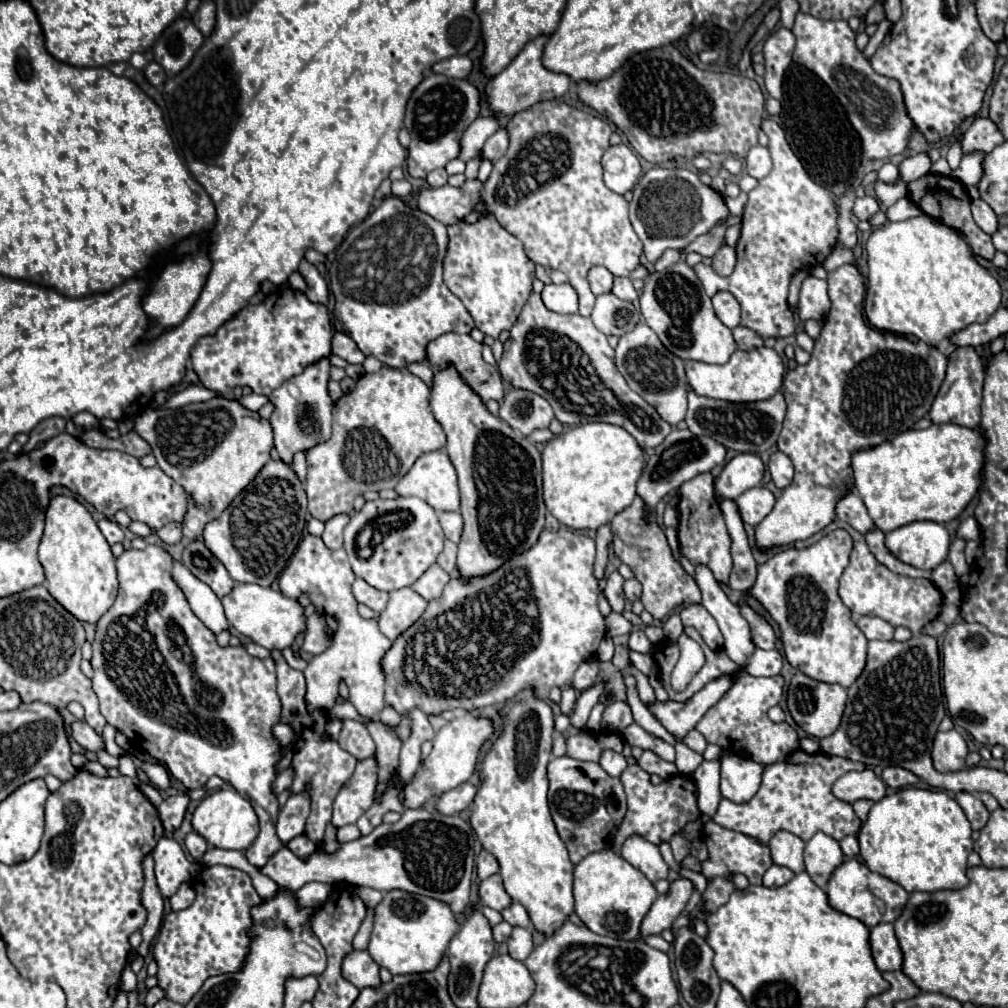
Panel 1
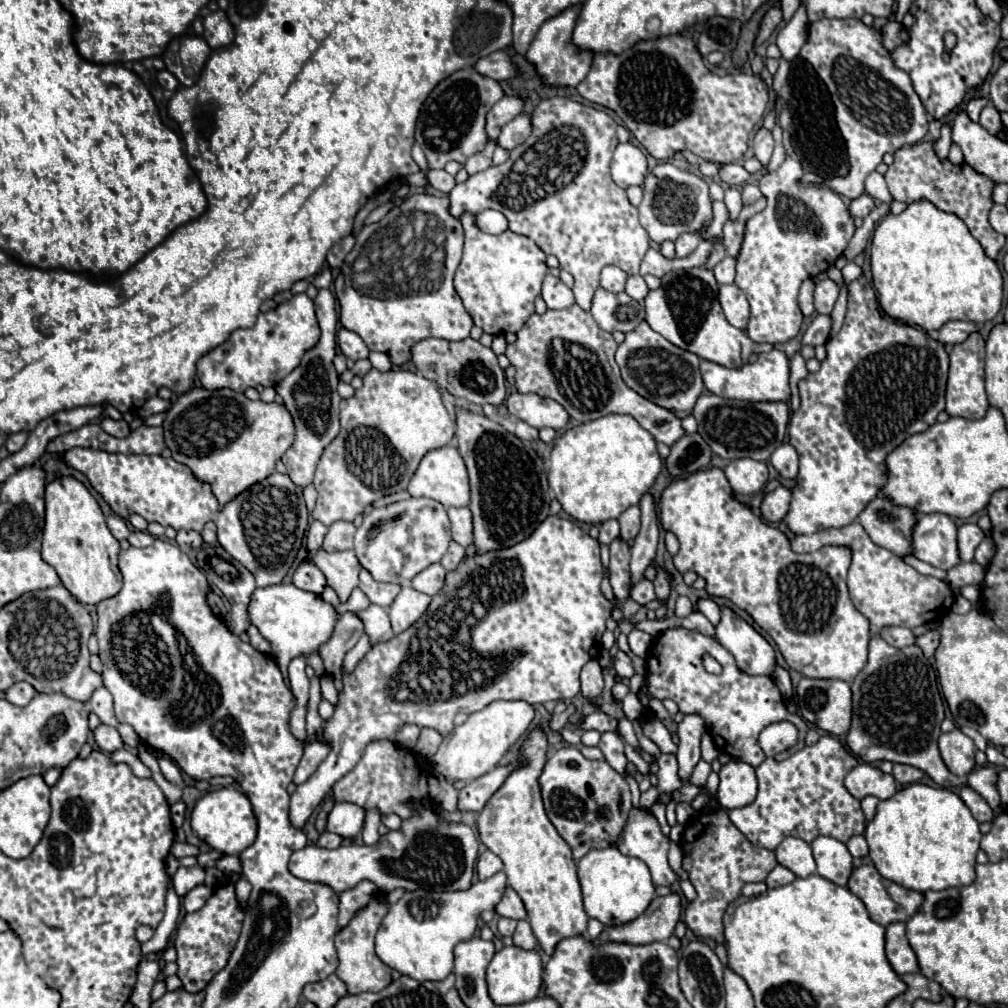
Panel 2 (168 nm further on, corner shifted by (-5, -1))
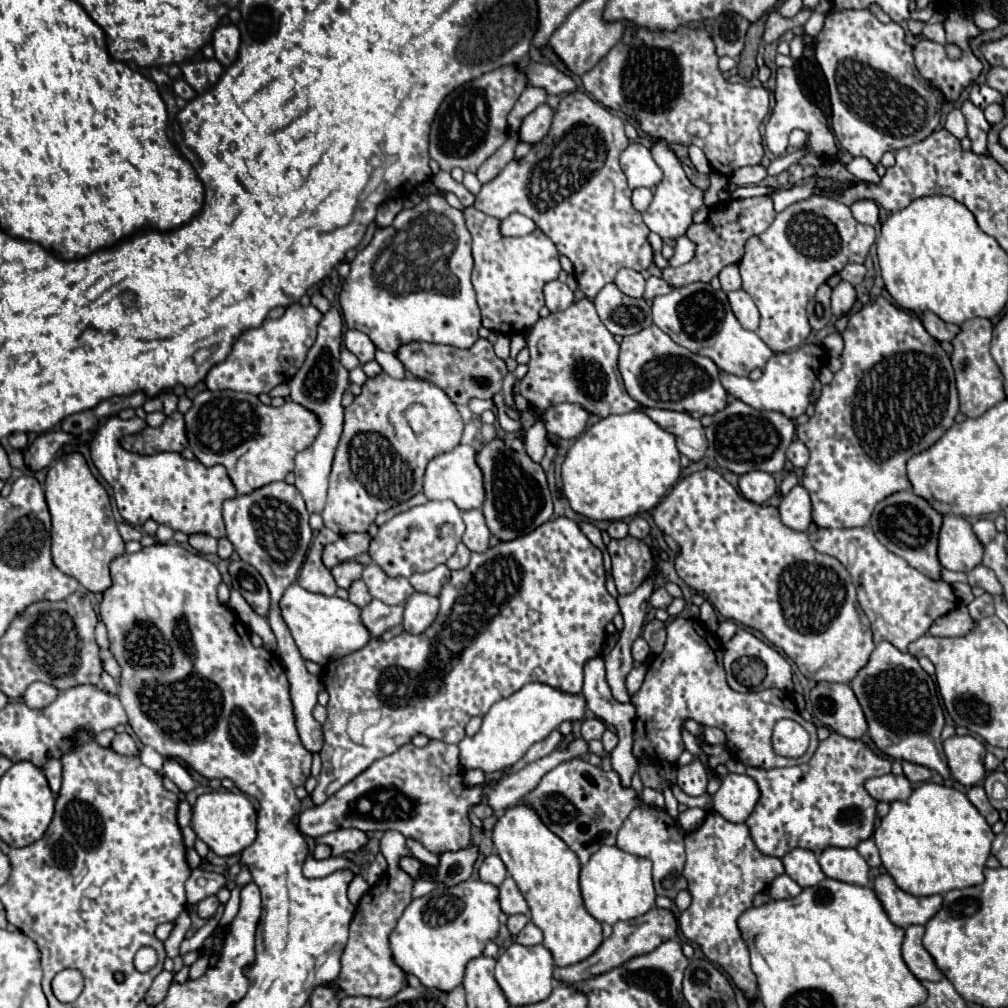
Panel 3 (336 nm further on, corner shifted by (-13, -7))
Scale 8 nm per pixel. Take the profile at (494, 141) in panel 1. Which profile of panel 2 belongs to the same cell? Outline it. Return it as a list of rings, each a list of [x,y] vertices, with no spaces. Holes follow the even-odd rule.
[[[520,113],[518,117],[514,117],[508,125],[504,125],[504,129],[500,131],[500,137],[498,137],[498,143],[512,151],[516,145],[522,145],[528,135],[532,131],[532,121],[530,121],[530,115],[528,113]]]

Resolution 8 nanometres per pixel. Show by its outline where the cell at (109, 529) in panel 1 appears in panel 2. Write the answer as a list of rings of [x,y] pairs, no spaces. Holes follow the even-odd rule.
[[[110,515],[110,517],[106,517],[106,521],[108,521],[108,529],[110,529],[110,533],[112,533],[118,541],[128,539],[130,529],[128,529],[128,525],[126,525],[126,521],[124,521],[122,517],[118,517],[118,515]]]

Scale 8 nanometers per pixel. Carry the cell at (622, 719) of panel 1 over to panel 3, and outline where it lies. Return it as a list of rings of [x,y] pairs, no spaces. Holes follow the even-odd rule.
[[[584,719],[582,721],[582,737],[586,741],[590,739],[602,739],[602,733],[606,731],[606,725],[600,719]]]

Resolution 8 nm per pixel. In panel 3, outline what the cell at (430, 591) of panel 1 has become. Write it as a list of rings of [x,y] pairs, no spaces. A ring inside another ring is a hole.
[[[438,565],[432,571],[412,575],[410,583],[418,593],[426,593],[426,595],[436,597],[442,591],[444,583],[448,583],[448,579],[450,579],[450,569],[446,565]]]

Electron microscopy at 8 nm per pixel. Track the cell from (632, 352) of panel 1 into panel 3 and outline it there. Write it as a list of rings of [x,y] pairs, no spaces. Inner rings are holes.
[[[650,325],[636,335],[624,337],[620,343],[618,369],[622,373],[628,395],[644,407],[672,409],[696,415],[714,415],[726,407],[728,393],[718,381],[718,367],[714,361],[674,343],[656,325]]]

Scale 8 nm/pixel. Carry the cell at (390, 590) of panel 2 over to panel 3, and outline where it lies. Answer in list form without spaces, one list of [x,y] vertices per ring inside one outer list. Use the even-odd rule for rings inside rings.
[[[370,563],[364,567],[362,581],[366,583],[370,595],[388,605],[404,605],[406,599],[414,593],[412,585],[404,577],[388,577],[378,565]]]

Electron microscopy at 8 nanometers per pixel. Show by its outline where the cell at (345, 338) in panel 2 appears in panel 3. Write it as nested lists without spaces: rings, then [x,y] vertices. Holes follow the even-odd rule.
[[[350,329],[350,331],[344,335],[344,343],[346,343],[346,349],[352,351],[352,353],[358,357],[360,365],[364,365],[364,363],[368,363],[368,361],[374,359],[376,347],[374,347],[374,343],[370,341],[370,337],[364,335],[362,331]]]

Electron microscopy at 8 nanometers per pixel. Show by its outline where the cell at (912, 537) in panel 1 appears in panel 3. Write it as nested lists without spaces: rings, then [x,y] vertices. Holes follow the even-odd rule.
[[[946,515],[938,535],[938,561],[944,569],[968,573],[982,561],[982,543],[966,519]]]

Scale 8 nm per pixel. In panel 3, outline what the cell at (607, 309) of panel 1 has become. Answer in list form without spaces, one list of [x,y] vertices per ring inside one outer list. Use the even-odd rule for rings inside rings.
[[[608,283],[596,295],[594,305],[612,335],[632,335],[652,325],[650,303],[624,295],[614,283]]]

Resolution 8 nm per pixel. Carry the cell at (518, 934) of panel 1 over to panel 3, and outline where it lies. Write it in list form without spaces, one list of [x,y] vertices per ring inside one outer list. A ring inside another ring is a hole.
[[[528,921],[526,927],[518,933],[516,941],[518,941],[520,945],[540,945],[540,943],[542,943],[542,931],[540,931],[532,921]]]

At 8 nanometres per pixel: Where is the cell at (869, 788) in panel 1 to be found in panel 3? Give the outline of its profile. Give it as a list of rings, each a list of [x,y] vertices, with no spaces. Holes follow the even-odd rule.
[[[882,775],[882,777],[872,777],[864,783],[866,791],[870,793],[870,797],[874,797],[876,801],[898,801],[898,799],[908,799],[908,795],[912,793],[912,783],[904,777],[904,775]]]

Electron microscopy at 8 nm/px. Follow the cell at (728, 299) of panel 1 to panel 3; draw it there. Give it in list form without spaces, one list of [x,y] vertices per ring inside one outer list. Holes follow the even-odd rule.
[[[738,289],[738,291],[730,291],[728,299],[730,299],[730,307],[732,307],[736,319],[740,321],[740,325],[748,331],[756,331],[758,321],[760,321],[760,313],[758,313],[758,307],[752,301],[752,297],[746,291]]]

